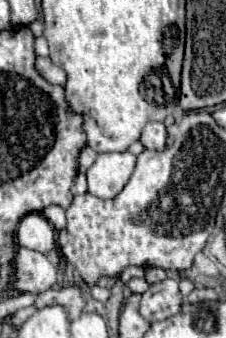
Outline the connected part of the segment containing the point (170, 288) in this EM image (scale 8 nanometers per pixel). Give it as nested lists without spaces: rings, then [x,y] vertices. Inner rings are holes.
[[[165,278],[163,282],[151,284],[149,290],[141,294],[139,314],[147,322],[157,322],[177,314],[181,310],[181,304],[183,304],[183,296],[177,288],[177,280]]]

